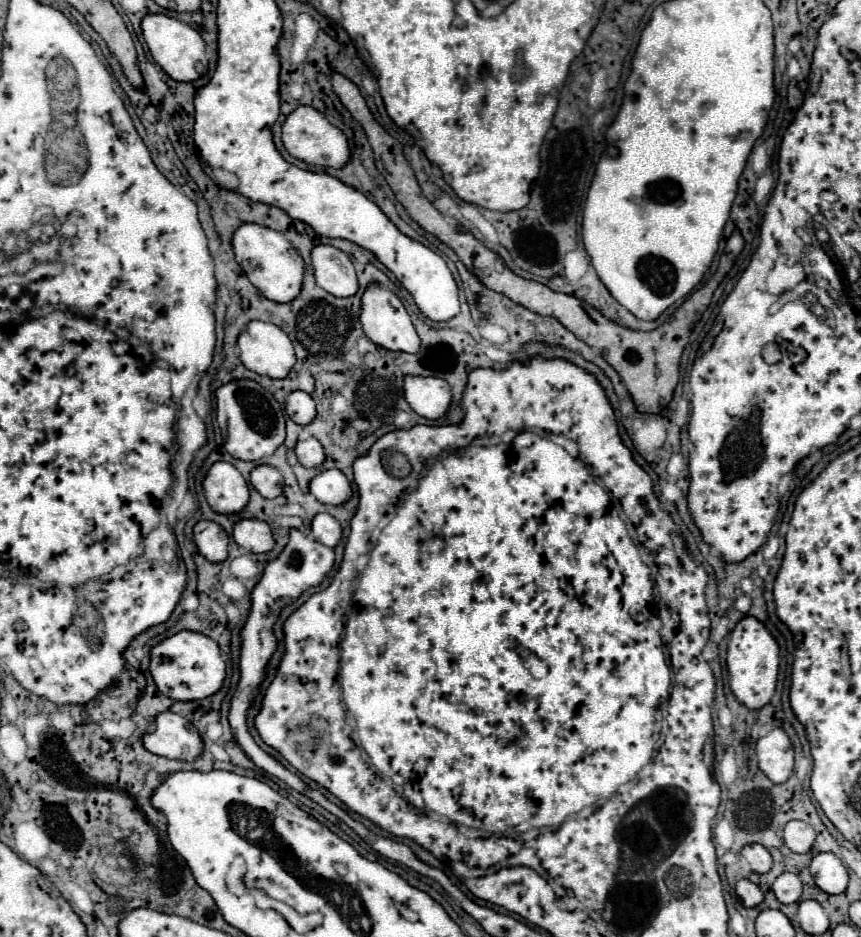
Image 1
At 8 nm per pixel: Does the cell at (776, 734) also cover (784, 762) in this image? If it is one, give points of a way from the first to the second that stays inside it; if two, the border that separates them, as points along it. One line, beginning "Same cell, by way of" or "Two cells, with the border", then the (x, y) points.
Same cell, by way of (776, 754)

